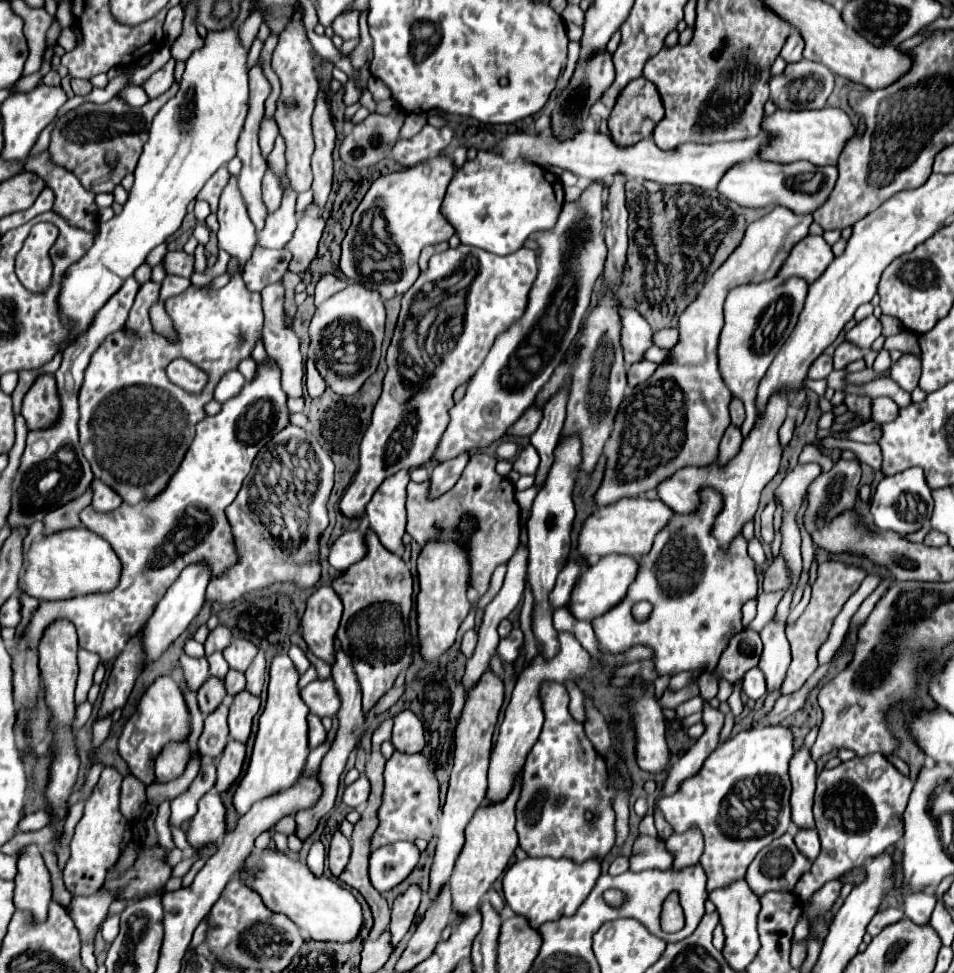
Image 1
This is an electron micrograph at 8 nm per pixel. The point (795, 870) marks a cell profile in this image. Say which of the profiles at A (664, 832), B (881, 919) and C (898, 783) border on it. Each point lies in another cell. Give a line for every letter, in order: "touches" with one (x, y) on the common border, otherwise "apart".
A: apart
B: apart
C: touches (800, 877)

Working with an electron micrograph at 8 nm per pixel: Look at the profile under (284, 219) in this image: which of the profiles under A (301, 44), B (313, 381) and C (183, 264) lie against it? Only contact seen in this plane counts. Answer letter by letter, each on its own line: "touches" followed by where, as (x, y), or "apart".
A: touches (290, 184)
B: apart
C: apart

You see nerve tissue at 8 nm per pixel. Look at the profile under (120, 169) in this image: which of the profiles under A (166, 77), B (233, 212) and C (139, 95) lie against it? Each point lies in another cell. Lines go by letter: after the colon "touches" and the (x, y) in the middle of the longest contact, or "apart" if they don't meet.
A: touches (162, 93)
B: apart
C: touches (130, 104)

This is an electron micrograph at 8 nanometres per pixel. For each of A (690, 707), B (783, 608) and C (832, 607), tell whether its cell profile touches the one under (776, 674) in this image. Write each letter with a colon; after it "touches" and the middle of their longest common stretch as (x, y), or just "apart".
A: apart
B: touches (778, 620)
C: touches (790, 655)

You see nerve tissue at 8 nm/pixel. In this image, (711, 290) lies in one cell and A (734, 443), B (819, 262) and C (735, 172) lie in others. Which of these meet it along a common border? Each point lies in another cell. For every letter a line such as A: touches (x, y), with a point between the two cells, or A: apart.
A: touches (720, 442)
B: touches (790, 252)
C: touches (790, 209)

